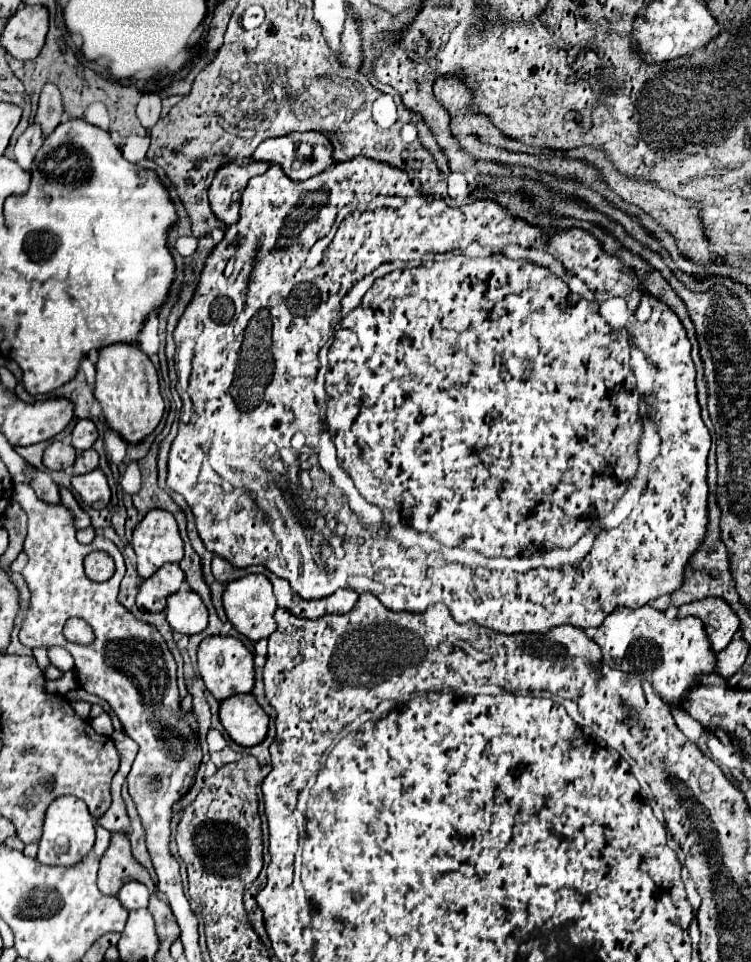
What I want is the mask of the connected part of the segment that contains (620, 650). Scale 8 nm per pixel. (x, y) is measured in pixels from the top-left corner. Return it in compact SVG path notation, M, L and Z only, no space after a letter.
M651 605L637 609L617 607L601 623L593 639L599 643L605 663L617 665L623 671L635 673L649 681L653 689L677 709L683 709L683 701L689 691L699 685L699 677L715 673L717 667L717 655L709 647L703 621L699 621L699 617L689 615L683 619L669 619L665 611L659 611Z

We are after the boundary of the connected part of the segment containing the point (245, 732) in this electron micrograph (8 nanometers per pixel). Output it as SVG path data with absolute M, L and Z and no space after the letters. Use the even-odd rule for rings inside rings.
M251 693L223 699L219 707L219 717L229 737L239 745L257 745L267 735L269 717Z

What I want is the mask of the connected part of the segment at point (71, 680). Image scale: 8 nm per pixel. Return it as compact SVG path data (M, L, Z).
M71 669L71 671L67 671L59 681L47 681L45 683L45 689L51 693L67 693L69 689L75 689L79 683L77 683L77 671L75 669Z

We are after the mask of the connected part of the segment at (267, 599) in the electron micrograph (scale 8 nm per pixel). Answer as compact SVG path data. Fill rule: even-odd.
M247 575L237 581L227 583L225 593L223 593L223 607L225 607L225 613L227 613L229 621L233 623L233 627L251 641L267 639L277 627L273 621L277 603L275 603L271 581L265 575Z

